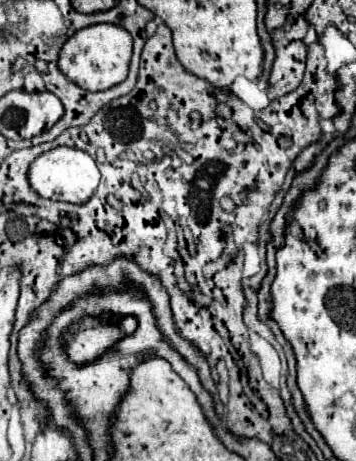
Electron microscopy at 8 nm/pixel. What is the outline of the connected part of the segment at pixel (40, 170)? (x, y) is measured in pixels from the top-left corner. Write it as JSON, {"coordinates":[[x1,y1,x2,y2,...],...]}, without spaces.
{"coordinates":[[73,147,51,149,39,155,29,167,29,183,41,197,53,201,65,201,73,205,87,203,93,197,93,191,97,191,99,181,101,181,101,171,95,159,89,153]]}

